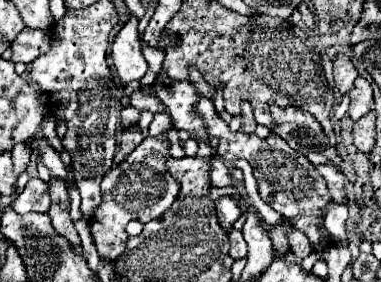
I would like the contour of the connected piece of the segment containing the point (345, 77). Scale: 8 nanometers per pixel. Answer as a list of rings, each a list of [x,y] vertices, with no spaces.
[[[336,55],[336,59],[334,59],[334,83],[336,83],[338,91],[346,93],[348,89],[352,89],[356,77],[358,77],[358,71],[352,65],[352,61],[346,55]]]

